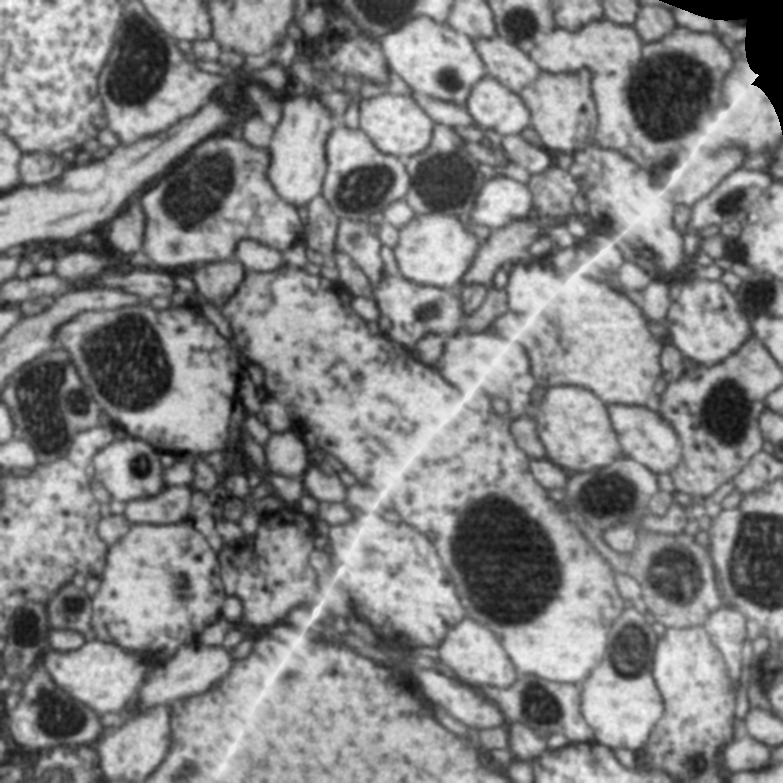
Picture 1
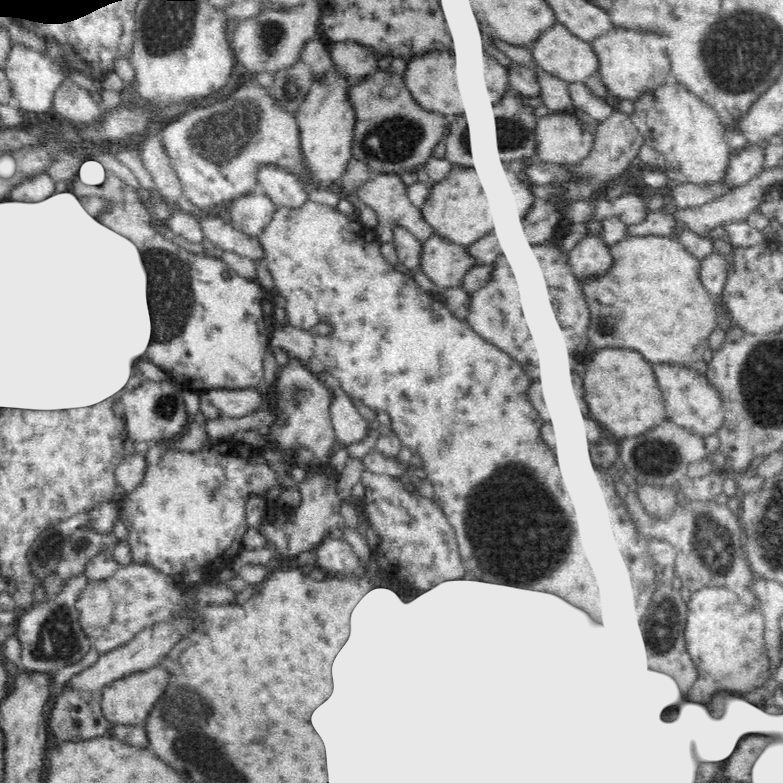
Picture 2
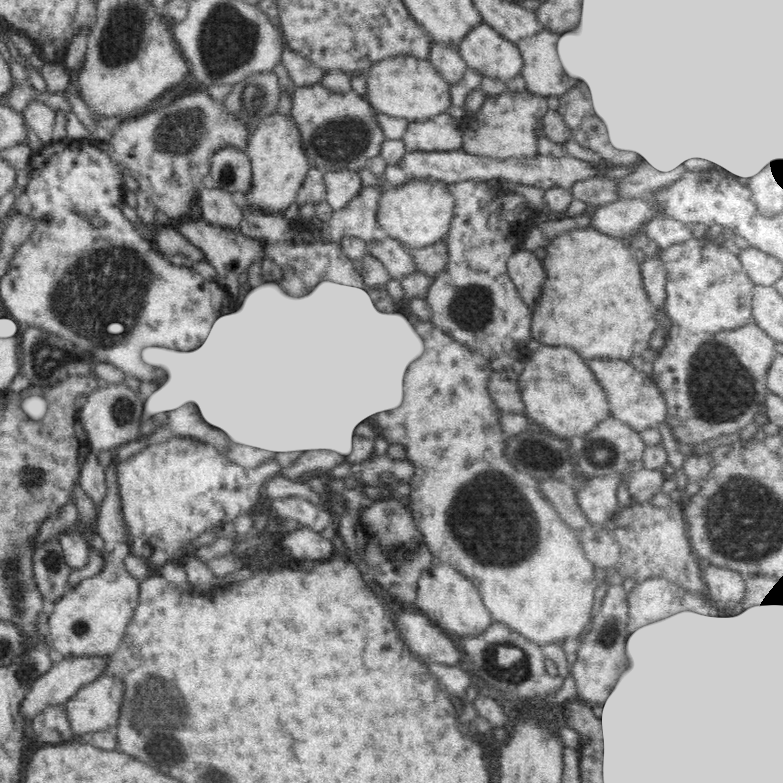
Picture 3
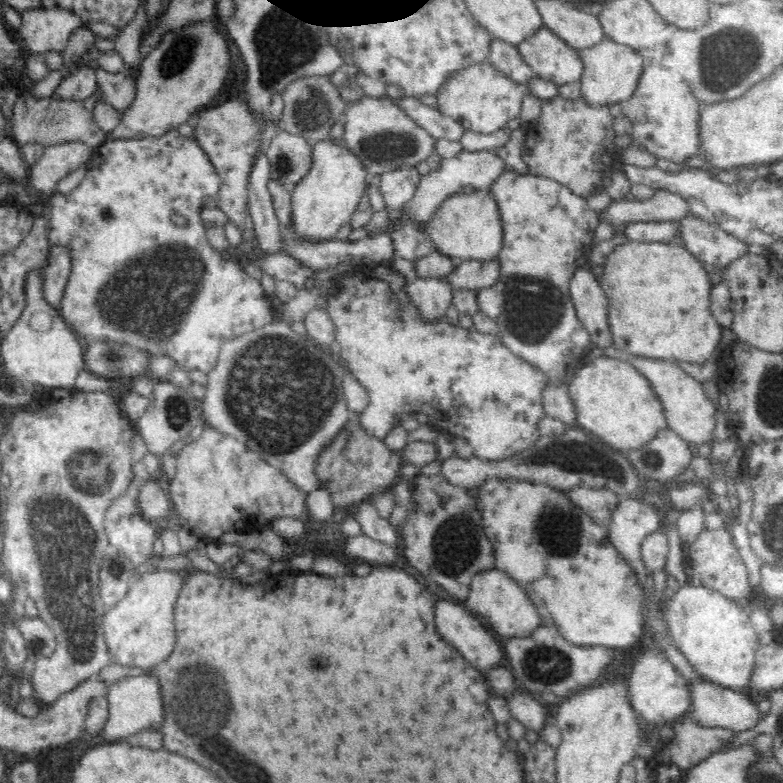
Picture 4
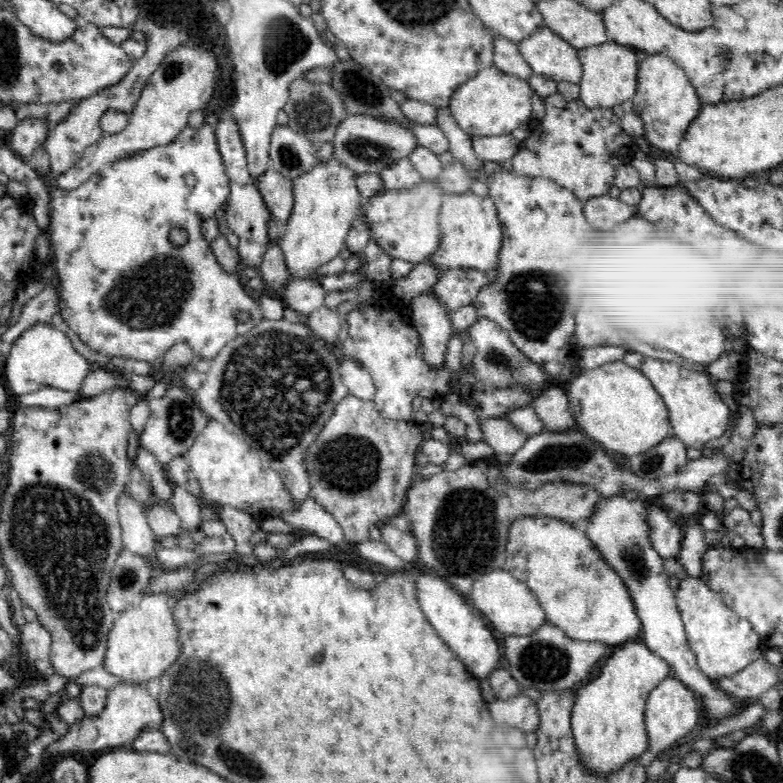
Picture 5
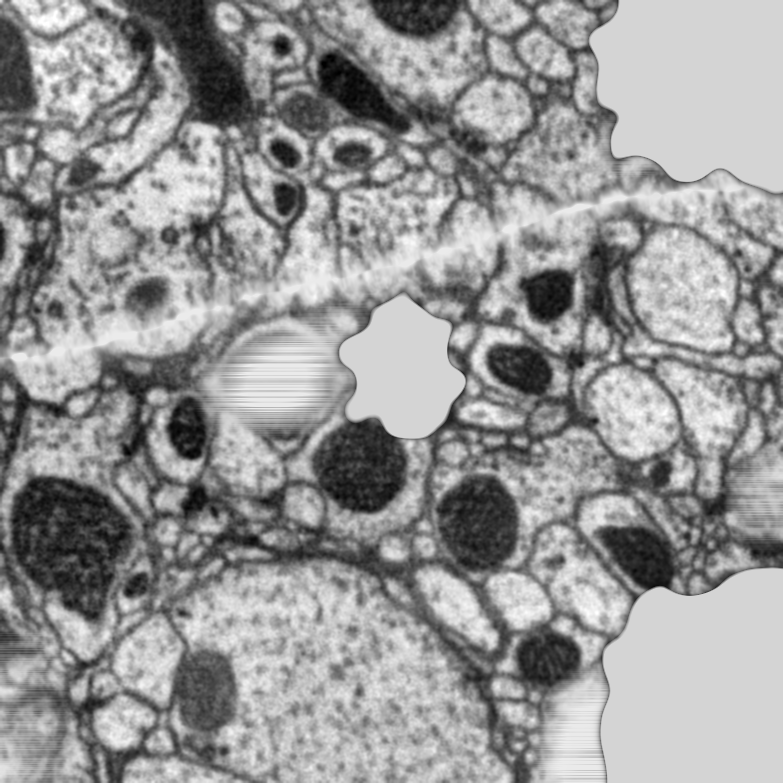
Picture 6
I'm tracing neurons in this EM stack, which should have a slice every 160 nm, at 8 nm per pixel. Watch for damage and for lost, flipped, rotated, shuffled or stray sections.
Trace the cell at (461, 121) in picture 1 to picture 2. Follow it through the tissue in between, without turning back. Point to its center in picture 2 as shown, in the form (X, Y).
(554, 92)

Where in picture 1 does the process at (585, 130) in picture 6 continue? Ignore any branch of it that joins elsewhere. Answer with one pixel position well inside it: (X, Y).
(502, 199)

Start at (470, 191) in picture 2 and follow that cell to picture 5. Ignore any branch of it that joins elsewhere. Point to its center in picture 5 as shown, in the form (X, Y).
(470, 232)

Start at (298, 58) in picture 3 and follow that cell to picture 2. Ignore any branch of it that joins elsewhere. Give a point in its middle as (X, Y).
(358, 62)

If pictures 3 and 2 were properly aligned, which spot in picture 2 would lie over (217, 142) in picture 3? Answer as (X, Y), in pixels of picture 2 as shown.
(258, 144)

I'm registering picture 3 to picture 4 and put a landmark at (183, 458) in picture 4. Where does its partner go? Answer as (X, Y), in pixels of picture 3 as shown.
(133, 462)

